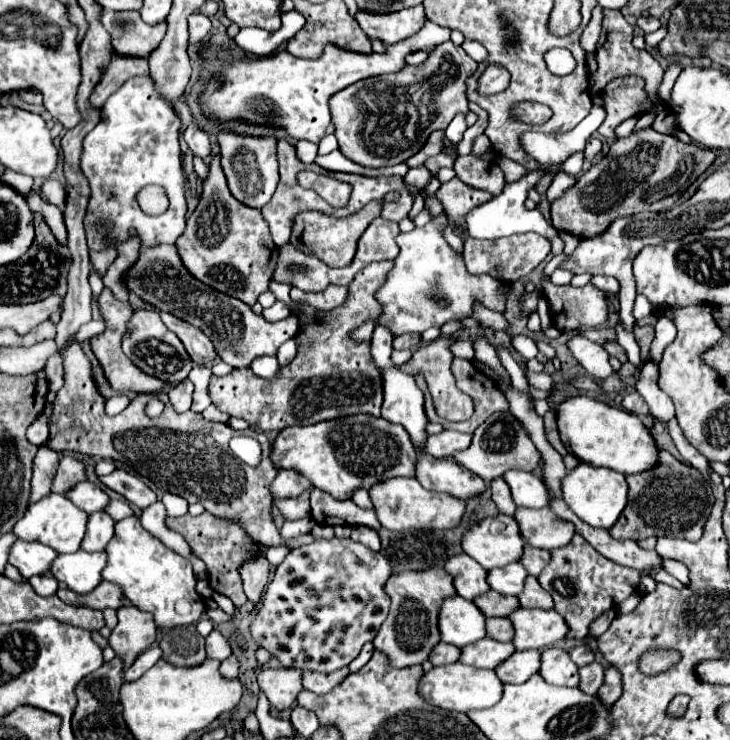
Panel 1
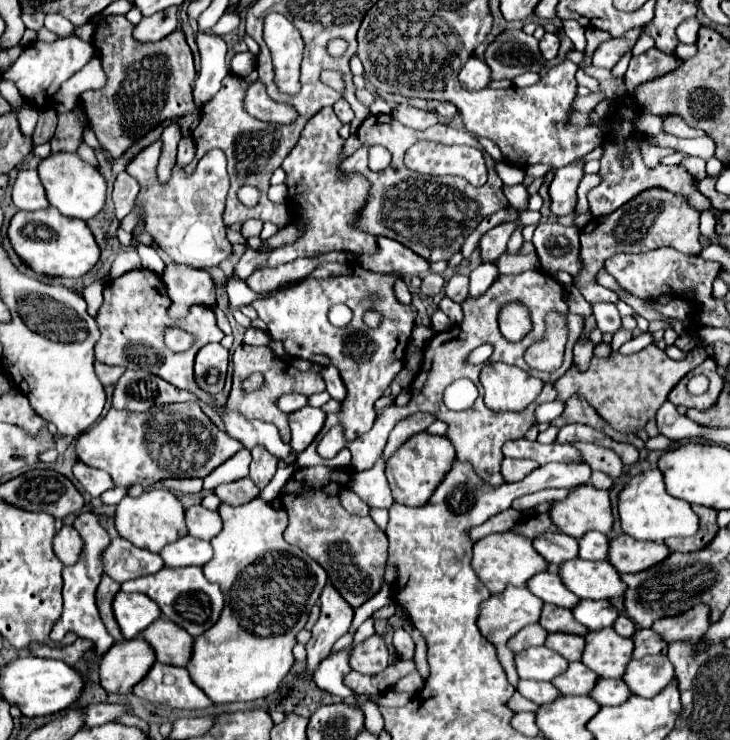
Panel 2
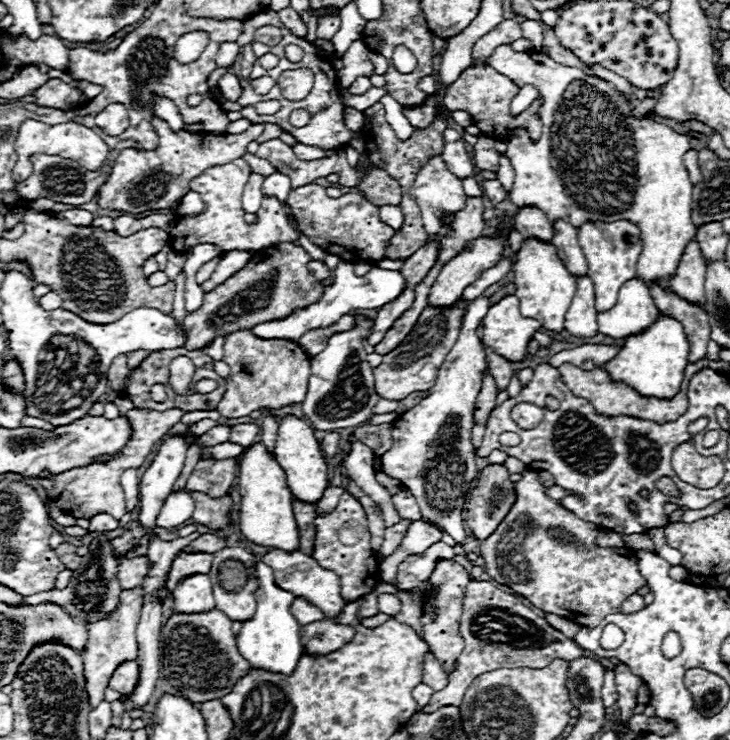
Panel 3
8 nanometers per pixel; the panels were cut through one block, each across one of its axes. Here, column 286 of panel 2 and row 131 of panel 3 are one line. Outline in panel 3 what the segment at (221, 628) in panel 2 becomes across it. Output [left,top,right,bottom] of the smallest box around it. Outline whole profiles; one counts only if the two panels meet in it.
[488,46,696,282]

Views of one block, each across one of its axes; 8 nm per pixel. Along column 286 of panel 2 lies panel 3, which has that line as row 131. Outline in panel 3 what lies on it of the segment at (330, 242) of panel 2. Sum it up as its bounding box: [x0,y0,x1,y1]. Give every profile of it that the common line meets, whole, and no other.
[96,116,264,214]

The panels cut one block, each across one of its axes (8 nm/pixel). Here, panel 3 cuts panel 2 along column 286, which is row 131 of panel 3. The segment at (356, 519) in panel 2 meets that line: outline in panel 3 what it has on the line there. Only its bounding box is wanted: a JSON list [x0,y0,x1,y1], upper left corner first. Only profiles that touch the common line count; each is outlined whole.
[444,20,542,140]

